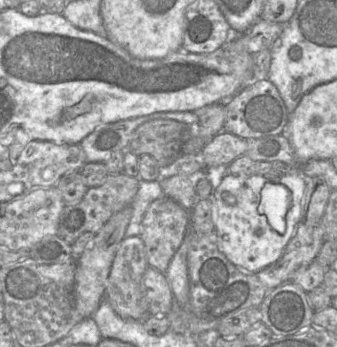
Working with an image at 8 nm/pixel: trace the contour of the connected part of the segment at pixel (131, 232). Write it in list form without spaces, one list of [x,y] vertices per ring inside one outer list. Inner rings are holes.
[[[140,180],[138,191],[130,204],[132,215],[126,228],[125,237],[139,236],[141,222],[148,206],[162,196],[164,196],[164,192],[158,180]]]

